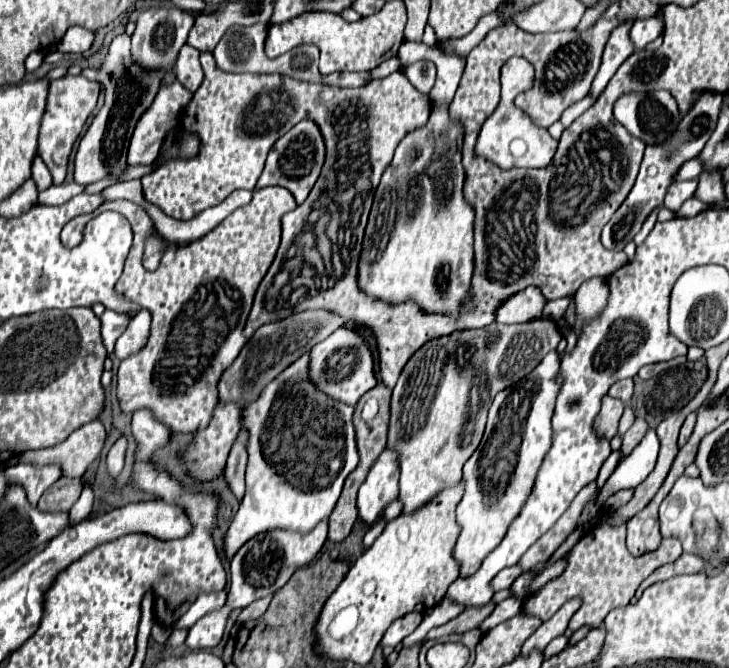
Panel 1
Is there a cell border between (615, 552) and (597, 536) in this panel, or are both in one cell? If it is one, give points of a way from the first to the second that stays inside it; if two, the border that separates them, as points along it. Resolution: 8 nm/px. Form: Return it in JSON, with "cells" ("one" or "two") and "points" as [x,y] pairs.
{"cells":"one","points":[[610,541]]}

